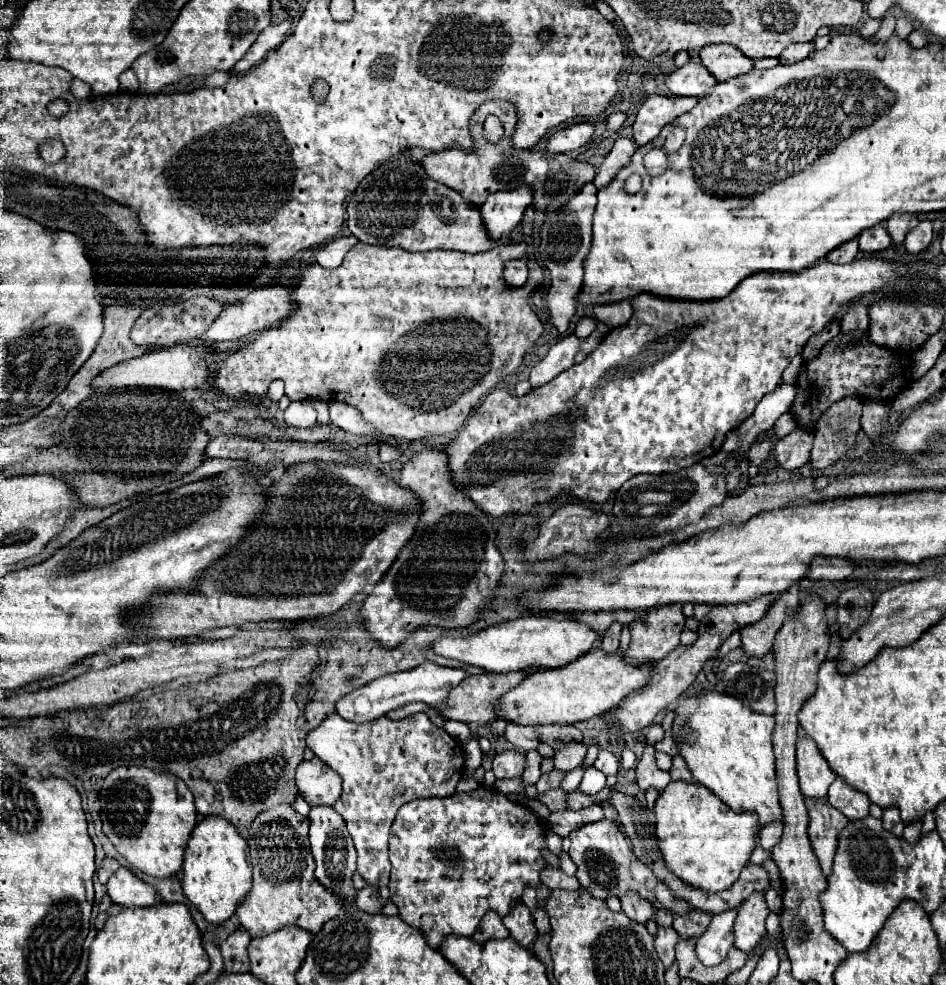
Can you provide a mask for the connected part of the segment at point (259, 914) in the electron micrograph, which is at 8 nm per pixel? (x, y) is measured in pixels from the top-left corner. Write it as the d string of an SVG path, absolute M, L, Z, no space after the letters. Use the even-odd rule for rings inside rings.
M276 806L262 812L250 828L248 846L254 868L254 884L250 896L238 906L238 918L244 930L252 936L266 936L284 926L298 926L316 934L324 922L344 912L340 898L332 896L322 884L316 884L312 868L316 866L308 842L308 818L300 816L292 806Z

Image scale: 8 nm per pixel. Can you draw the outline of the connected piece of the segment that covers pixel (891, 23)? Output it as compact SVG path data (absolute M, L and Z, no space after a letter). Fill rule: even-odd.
M886 16L886 18L882 20L882 26L880 26L878 34L872 36L872 40L876 40L876 42L888 40L888 38L894 34L894 28L896 28L896 18L894 18L894 16Z

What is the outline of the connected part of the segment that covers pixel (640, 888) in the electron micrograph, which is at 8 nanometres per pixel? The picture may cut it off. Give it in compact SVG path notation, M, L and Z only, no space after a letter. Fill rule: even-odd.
M600 820L594 824L586 824L586 826L570 832L570 840L572 840L572 848L568 854L570 854L572 862L578 866L576 878L592 896L606 900L610 896L622 898L628 892L636 892L644 900L648 900L656 910L664 908L678 916L694 910L694 906L690 906L686 900L680 900L660 878L654 876L654 872L646 864L642 864L636 858L636 854L632 852L632 846L628 844L628 840L624 838L624 834L620 830L616 834L616 826L612 822Z

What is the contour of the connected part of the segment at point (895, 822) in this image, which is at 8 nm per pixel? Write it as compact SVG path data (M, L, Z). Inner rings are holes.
M886 808L886 810L884 810L882 826L884 826L884 830L892 832L894 836L902 836L904 822L900 820L900 814L898 814L898 810L896 810L896 808Z

